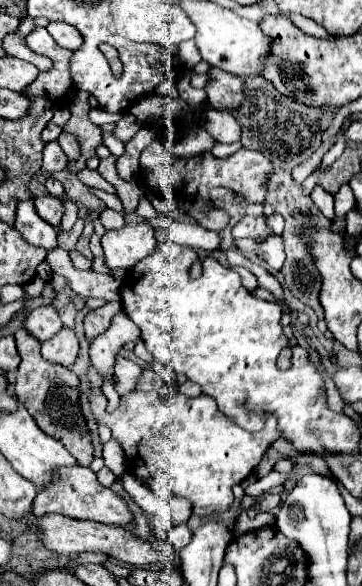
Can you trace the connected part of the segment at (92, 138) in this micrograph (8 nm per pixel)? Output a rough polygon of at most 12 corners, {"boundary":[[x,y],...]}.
{"boundary":[[79,92],[63,130],[77,138],[81,158],[69,170],[83,170],[103,144],[103,132],[89,122],[87,94]]}

